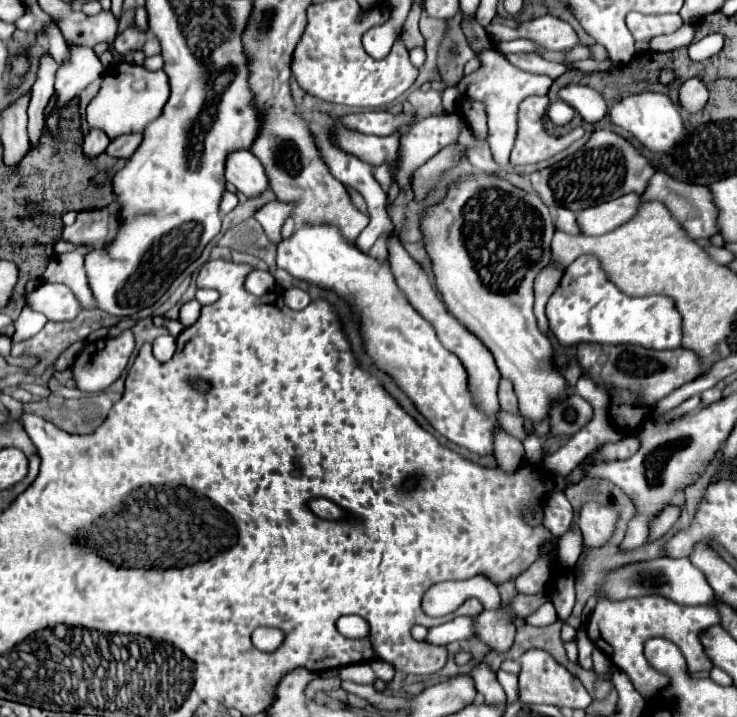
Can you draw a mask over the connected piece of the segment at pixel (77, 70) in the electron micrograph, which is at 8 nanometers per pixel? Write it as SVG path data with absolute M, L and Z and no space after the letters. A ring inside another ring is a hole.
M68 45L68 59L56 71L58 107L66 105L72 97L80 95L92 81L104 75L104 65L90 47Z

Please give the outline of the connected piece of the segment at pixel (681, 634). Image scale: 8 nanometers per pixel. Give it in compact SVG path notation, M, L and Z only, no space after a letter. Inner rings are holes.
M648 595L648 597L640 597L640 599L626 599L626 601L602 599L602 603L598 603L598 607L589 617L586 632L594 646L608 655L608 659L614 663L614 667L624 671L630 677L636 691L642 697L652 699L656 691L660 691L662 687L668 685L668 679L648 665L646 657L644 657L644 643L652 637L664 637L680 647L690 673L710 671L712 663L704 653L698 633L702 633L704 629L712 627L716 623L718 623L718 615L714 613L712 607L700 607L700 605L684 607L670 599L664 599L658 595Z

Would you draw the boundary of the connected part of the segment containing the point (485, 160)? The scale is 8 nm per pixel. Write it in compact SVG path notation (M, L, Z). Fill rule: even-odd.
M464 121L464 123L460 123L458 145L462 145L462 147L464 147L464 155L468 157L468 161L470 161L470 163L480 171L480 173L498 173L498 175L502 175L502 173L498 171L498 165L496 165L496 163L494 163L494 159L492 159L492 153L490 153L488 143L486 143L486 141L482 141L482 139L478 139L478 137L474 137L474 131L470 131L470 127L466 125L466 121Z

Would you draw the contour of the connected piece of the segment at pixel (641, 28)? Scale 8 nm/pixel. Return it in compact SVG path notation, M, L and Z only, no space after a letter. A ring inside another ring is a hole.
M638 12L629 13L625 21L636 41L650 41L658 35L668 35L684 25L680 15L642 15Z

